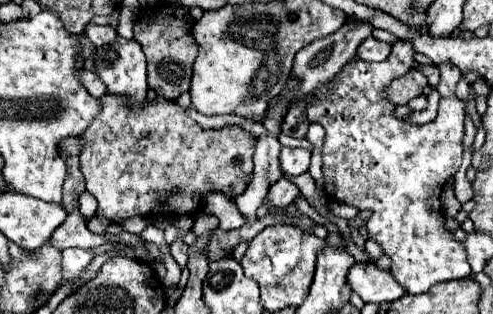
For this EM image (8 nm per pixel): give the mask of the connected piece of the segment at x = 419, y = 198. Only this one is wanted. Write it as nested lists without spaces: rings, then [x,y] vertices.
[[[397,41],[391,55],[381,63],[355,59],[345,65],[331,83],[331,97],[317,97],[307,119],[325,129],[323,143],[323,179],[325,193],[357,209],[373,211],[367,221],[369,237],[393,259],[391,273],[407,293],[419,295],[429,291],[435,281],[473,279],[463,245],[443,227],[439,195],[443,185],[461,167],[461,137],[465,103],[457,97],[439,101],[437,119],[427,125],[409,125],[393,117],[393,105],[385,99],[383,89],[412,68],[413,45]]]

